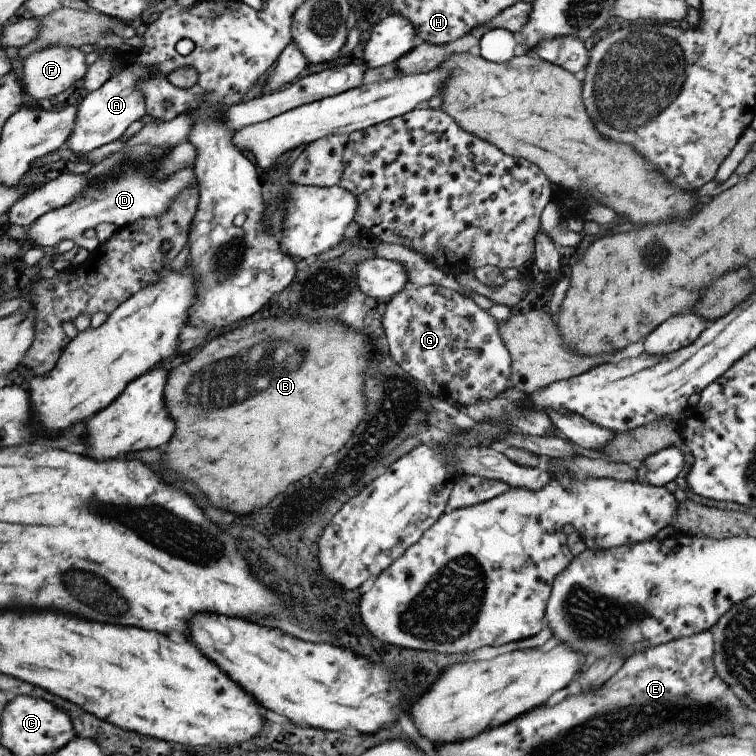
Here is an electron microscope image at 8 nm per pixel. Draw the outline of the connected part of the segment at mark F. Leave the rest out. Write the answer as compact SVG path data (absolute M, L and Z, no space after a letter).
M48 47L24 59L19 64L18 70L22 78L24 94L28 94L35 102L44 98L51 99L64 90L68 90L74 82L83 78L88 65L85 61L85 54L79 52L77 48Z

